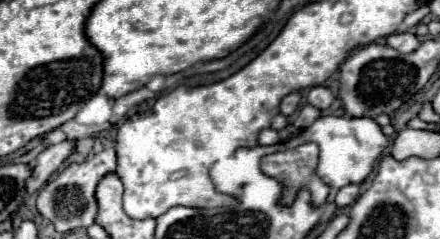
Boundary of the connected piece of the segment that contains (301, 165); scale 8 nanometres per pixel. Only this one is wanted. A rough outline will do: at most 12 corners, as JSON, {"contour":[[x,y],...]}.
{"contour":[[304,143],[260,161],[282,185],[290,207],[300,189],[312,207],[326,203],[328,187],[316,175],[320,147]]}

